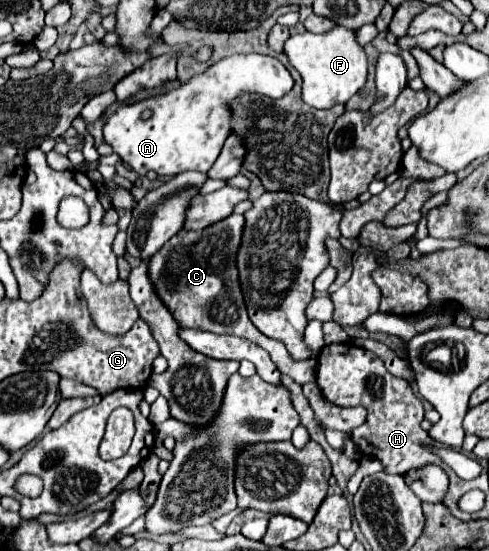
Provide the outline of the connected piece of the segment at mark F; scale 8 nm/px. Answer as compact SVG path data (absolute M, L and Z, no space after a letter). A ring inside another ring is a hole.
M335 25L327 33L313 35L309 31L293 35L285 41L285 55L289 57L291 65L303 77L303 101L315 109L331 109L335 103L347 103L365 83L367 83L367 55L363 47L357 43L357 35L353 29L343 25Z

